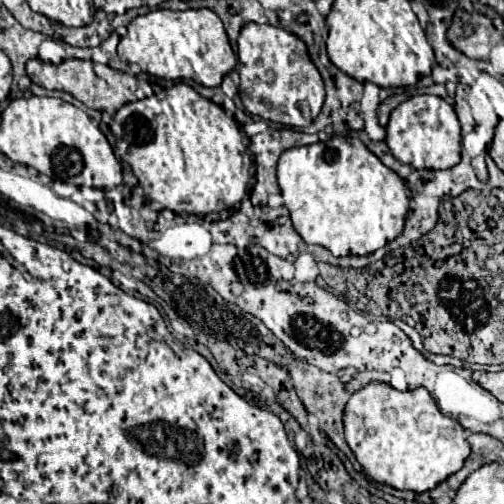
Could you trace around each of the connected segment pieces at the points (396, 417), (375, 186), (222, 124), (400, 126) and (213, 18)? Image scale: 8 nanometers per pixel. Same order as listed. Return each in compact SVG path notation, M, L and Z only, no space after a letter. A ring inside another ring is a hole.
M371 382L349 398L345 406L343 424L347 444L357 456L357 462L365 468L365 472L373 480L389 484L397 490L411 490L417 494L433 490L437 484L445 482L451 474L461 470L463 462L467 460L467 454L471 452L463 426L455 418L445 416L437 408L437 402L431 398L431 394L421 386L415 390L401 392L389 384Z
M335 136L335 144L317 142L311 146L285 150L277 164L277 182L281 186L281 196L291 212L291 220L299 236L307 244L325 246L335 256L363 256L383 248L387 242L401 234L405 216L409 212L407 184L391 168L387 168L359 138Z
M175 84L162 89L153 98L143 98L125 104L109 124L121 158L133 168L139 184L145 190L146 202L151 209L173 210L175 214L207 214L221 212L241 202L247 194L251 178L251 158L247 154L245 138L239 124L221 106L203 98L189 84Z
M411 96L401 102L389 116L385 142L399 162L411 164L417 170L451 168L461 160L461 126L457 114L439 96Z
M157 8L149 14L137 16L127 30L127 36L119 42L119 56L157 78L191 80L213 88L219 86L223 76L237 64L237 55L231 50L223 22L209 8L185 12Z

